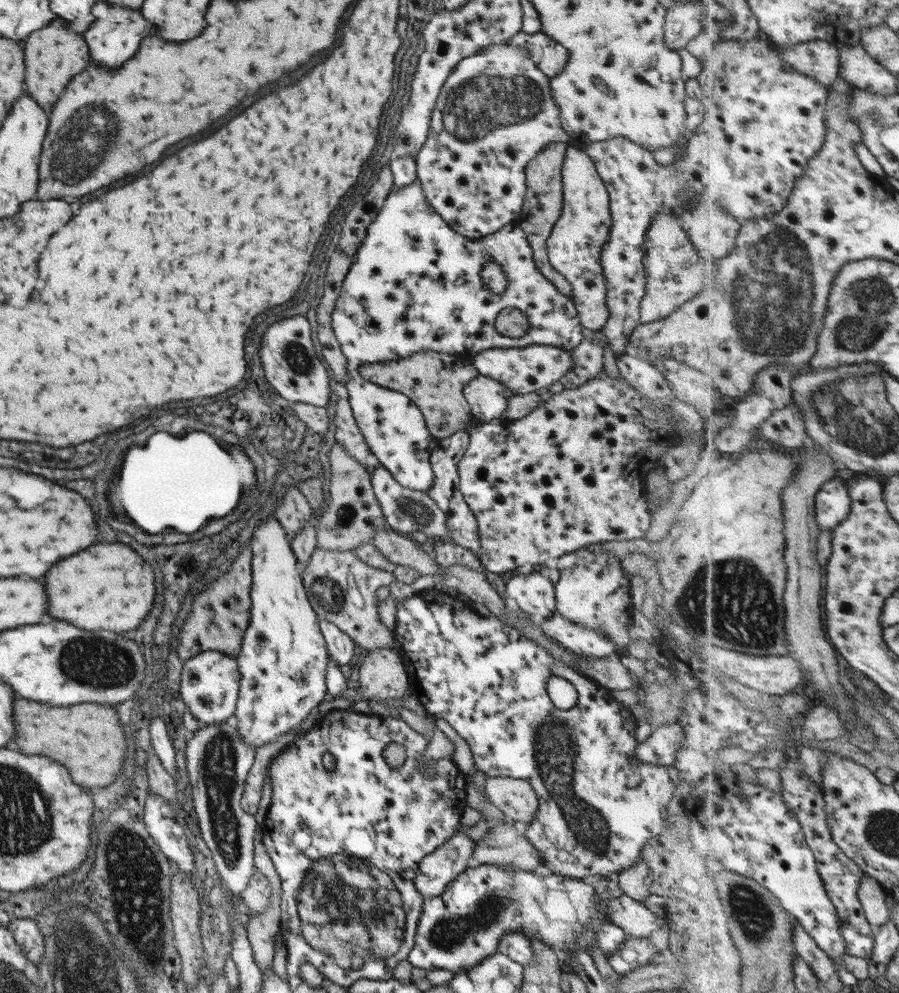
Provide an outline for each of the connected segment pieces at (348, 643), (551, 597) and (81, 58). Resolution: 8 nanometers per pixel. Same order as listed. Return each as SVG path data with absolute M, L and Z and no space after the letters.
M319 619L318 624L327 643L331 660L334 660L339 666L353 663L356 646L346 632L342 632L338 626L332 624L329 620Z
M540 570L512 577L505 586L505 596L514 598L526 615L536 614L546 619L556 615L555 584Z
M56 18L40 31L35 31L23 43L25 65L25 92L30 98L50 114L58 98L62 96L68 82L74 76L81 74L90 65L90 48L80 34L69 32L65 26L67 22Z

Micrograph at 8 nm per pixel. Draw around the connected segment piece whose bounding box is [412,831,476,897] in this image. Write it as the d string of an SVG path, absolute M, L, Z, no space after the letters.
M456 831L446 843L420 860L418 873L412 882L425 897L440 896L452 880L472 866L476 841L464 832Z

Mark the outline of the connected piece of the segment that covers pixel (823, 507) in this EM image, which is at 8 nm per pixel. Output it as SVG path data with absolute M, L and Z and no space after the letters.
M845 478L832 480L818 494L818 524L822 531L836 530L849 519L853 501Z

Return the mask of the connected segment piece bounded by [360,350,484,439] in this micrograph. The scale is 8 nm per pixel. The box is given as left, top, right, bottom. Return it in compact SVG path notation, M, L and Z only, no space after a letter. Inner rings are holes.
M432 350L418 351L396 360L364 363L360 367L360 374L362 378L382 388L406 394L422 411L425 425L437 439L448 438L455 432L469 430L472 426L484 423L482 419L476 419L472 415L470 404L464 398L464 385L479 375L472 356L466 352L455 354ZM465 362L468 362L468 366L464 366Z

